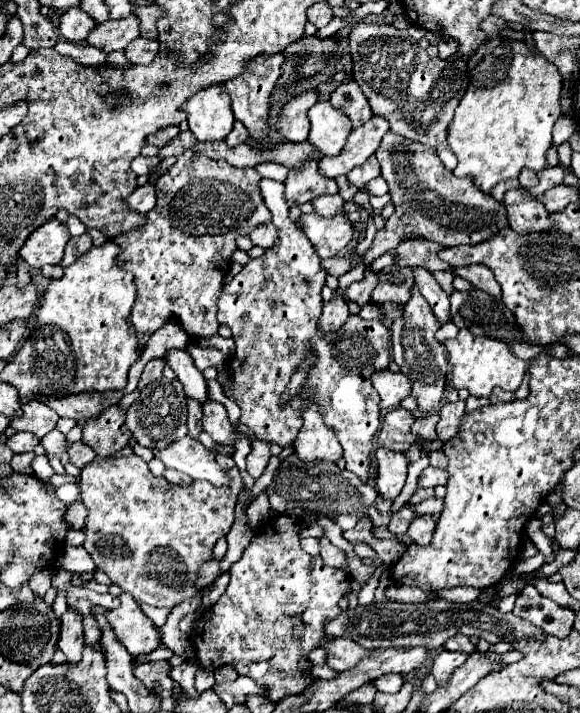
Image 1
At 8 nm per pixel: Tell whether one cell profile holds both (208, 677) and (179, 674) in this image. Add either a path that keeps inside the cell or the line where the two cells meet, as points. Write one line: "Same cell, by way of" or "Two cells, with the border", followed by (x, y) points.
Two cells, with the border (200, 666), (197, 670), (194, 684), (195, 689), (197, 689), (197, 692), (200, 695)

